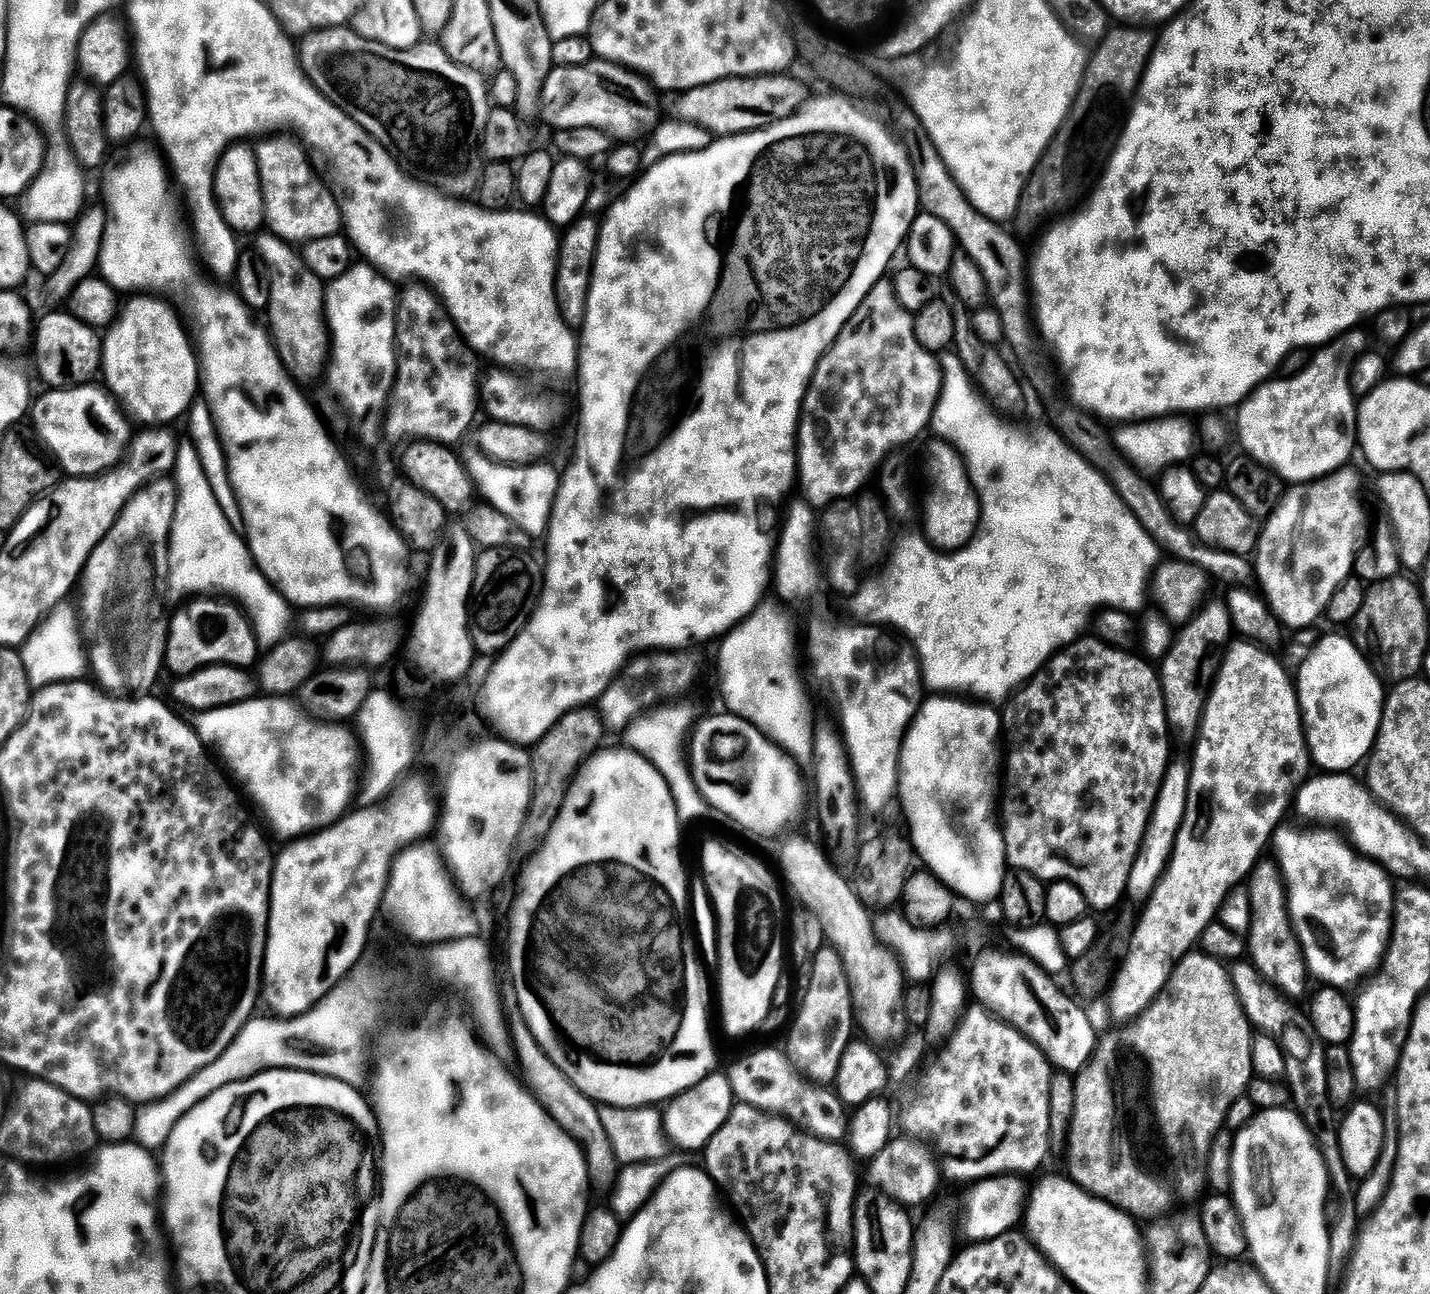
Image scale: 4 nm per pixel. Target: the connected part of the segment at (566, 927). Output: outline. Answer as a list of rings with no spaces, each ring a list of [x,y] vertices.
[[[624,746],[614,749],[613,752],[604,751],[600,750],[588,756],[581,764],[578,775],[569,783],[567,791],[564,793],[564,803],[560,805],[555,813],[548,835],[543,839],[542,844],[544,846],[538,849],[536,853],[531,853],[530,859],[534,861],[534,878],[536,880],[550,880],[550,886],[546,884],[546,888],[542,888],[542,892],[538,896],[550,896],[550,900],[548,900],[546,908],[542,910],[542,914],[540,914],[540,918],[534,926],[534,932],[528,932],[524,942],[506,942],[508,972],[512,975],[512,988],[516,991],[515,1007],[519,1008],[520,1013],[526,1018],[538,1046],[542,1046],[542,1050],[554,1062],[554,1066],[558,1066],[558,1070],[562,1070],[562,1074],[566,1074],[566,1078],[570,1078],[570,1082],[574,1082],[574,1086],[578,1086],[578,1090],[582,1090],[590,1099],[599,1102],[601,1105],[614,1105],[618,1108],[643,1108],[659,1105],[659,1100],[664,1100],[663,1102],[671,1101],[673,1096],[678,1096],[686,1089],[693,1088],[702,1077],[712,1072],[708,1064],[714,1068],[717,1067],[718,1056],[715,1050],[712,1049],[711,1042],[708,1041],[712,1036],[711,1030],[702,1021],[692,1020],[692,984],[702,983],[704,972],[700,969],[700,960],[696,957],[696,944],[692,941],[691,930],[688,929],[688,876],[684,873],[683,862],[680,861],[680,827],[682,827],[682,821],[676,813],[676,803],[672,797],[672,791],[668,783],[662,778],[659,770],[639,752],[633,752]]]

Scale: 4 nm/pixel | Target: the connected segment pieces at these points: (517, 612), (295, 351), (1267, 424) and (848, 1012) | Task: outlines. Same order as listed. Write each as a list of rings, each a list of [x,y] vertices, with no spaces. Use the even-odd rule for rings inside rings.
[[[486,548],[477,555],[476,577],[472,583],[472,598],[468,601],[468,629],[472,639],[472,647],[489,658],[506,651],[518,638],[518,634],[528,625],[532,612],[540,602],[540,594],[544,591],[544,574],[541,565],[535,564],[531,555],[511,548]]]
[[[271,234],[257,235],[255,240],[255,251],[259,252],[268,263],[268,271],[272,273],[272,289],[266,315],[269,324],[267,327],[270,329],[276,350],[289,372],[295,374],[301,381],[312,380],[320,371],[325,371],[330,360],[330,329],[326,319],[325,281],[318,279],[310,271],[303,255],[297,249],[295,252],[292,249],[295,247],[289,241]]]
[[[1336,340],[1317,349],[1298,375],[1276,378],[1262,384],[1239,407],[1238,438],[1247,455],[1267,465],[1287,483],[1307,483],[1345,467],[1358,442],[1359,411],[1351,388],[1352,356],[1343,341]]]
[[[825,946],[810,962],[812,981],[804,992],[804,1001],[800,1004],[800,1013],[788,1032],[788,1048],[786,1055],[794,1065],[795,1071],[809,1076],[816,1086],[823,1085],[823,1080],[835,1081],[838,1074],[838,1062],[842,1062],[842,1054],[846,1046],[852,1043],[854,1033],[854,1009],[852,1007],[852,991],[844,963],[835,948]]]

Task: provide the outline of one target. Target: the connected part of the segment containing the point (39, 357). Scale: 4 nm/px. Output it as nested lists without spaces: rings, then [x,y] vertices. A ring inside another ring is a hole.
[[[48,310],[44,317],[39,317],[34,328],[34,349],[36,348],[36,366],[40,370],[40,376],[48,383],[47,387],[52,390],[62,388],[78,388],[88,386],[97,379],[102,368],[102,336],[97,329],[90,327],[86,322],[82,322],[71,311]]]

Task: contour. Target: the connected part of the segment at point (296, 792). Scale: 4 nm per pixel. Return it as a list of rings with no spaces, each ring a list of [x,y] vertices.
[[[292,698],[264,699],[201,711],[197,715],[200,717],[194,720],[194,727],[205,745],[220,751],[221,758],[228,763],[227,771],[240,779],[239,787],[252,795],[253,802],[264,811],[265,818],[287,838],[303,838],[335,824],[349,811],[348,803],[354,800],[358,788],[356,767],[362,764],[361,749],[356,749],[358,736],[343,723],[325,722],[320,718],[311,720]]]

